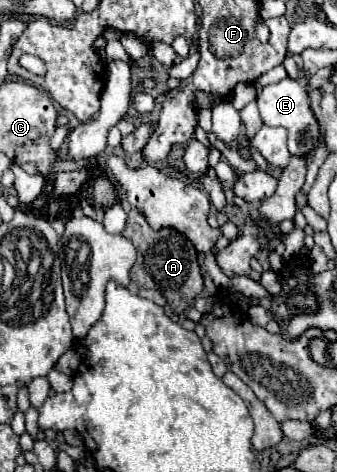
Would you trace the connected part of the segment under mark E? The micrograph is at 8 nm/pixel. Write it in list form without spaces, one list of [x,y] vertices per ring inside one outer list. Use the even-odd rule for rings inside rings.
[[[285,78],[285,80],[277,82],[277,84],[265,86],[263,92],[257,96],[257,104],[259,104],[263,124],[267,124],[267,126],[283,126],[287,130],[289,154],[291,156],[311,158],[311,154],[315,152],[315,148],[321,142],[321,130],[319,130],[317,118],[315,118],[315,114],[311,110],[307,90],[297,80]]]

